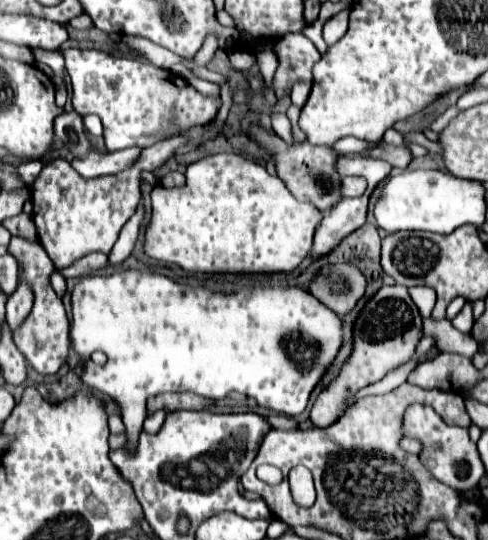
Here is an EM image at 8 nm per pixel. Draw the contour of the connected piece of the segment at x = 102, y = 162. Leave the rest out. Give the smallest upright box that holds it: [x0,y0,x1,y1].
[71,149,141,179]

